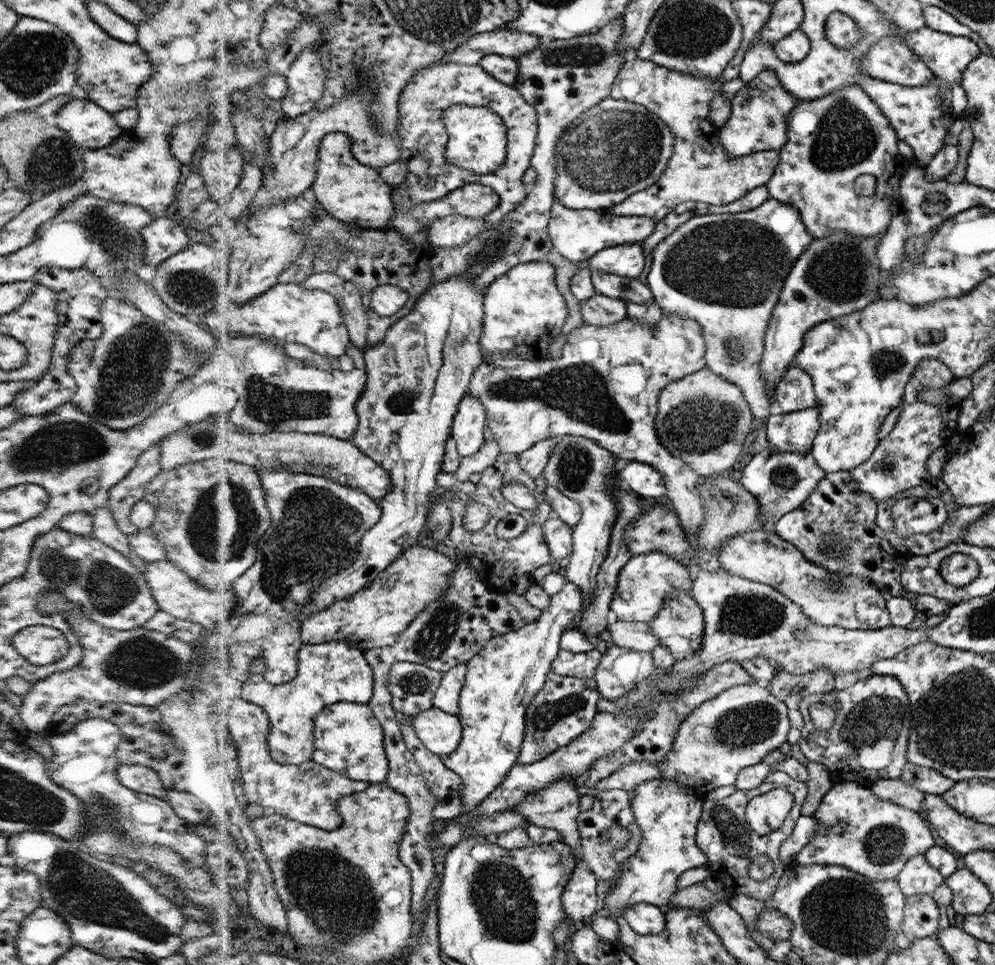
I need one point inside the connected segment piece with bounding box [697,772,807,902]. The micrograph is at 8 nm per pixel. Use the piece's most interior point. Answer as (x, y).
(726, 837)

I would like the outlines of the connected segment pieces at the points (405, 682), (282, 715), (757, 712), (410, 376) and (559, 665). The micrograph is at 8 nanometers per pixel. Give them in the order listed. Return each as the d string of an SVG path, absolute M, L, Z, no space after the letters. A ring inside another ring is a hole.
M398 661L388 681L393 694L393 705L402 714L416 717L434 708L436 694L442 686L445 673L426 664Z
M334 640L322 644L305 644L301 648L301 672L292 682L281 685L270 682L256 684L256 670L254 670L254 676L246 682L246 686L243 688L242 697L258 703L258 705L265 707L269 711L270 718L273 719L273 729L270 734L270 751L272 751L274 760L281 762L283 765L296 766L312 761L317 749L317 717L332 704L338 704L338 702L368 704L374 698L377 674L366 654L367 651L363 651L360 647L350 646L344 640Z
M750 682L733 686L712 700L706 701L704 705L700 705L686 717L674 738L672 752L668 753L664 762L658 762L656 766L650 762L630 762L629 765L622 766L622 769L609 778L604 778L602 786L598 786L598 792L600 790L603 792L625 790L630 794L644 782L662 778L677 783L690 797L694 796L696 799L704 801L712 790L720 788L720 786L734 785L737 782L737 776L743 769L746 769L746 766L762 763L762 758L766 754L779 750L782 744L786 744L786 736L788 736L791 726L789 705L783 699L775 696L768 685L761 682Z
M466 276L453 277L448 282L430 286L416 309L406 319L400 319L390 330L386 341L363 350L369 381L364 396L358 402L361 426L352 441L392 473L394 492L390 492L389 496L382 500L384 516L378 525L366 533L360 545L358 561L354 561L352 566L341 573L326 579L314 591L314 601L310 601L306 616L301 617L306 619L318 612L324 612L333 604L350 600L358 592L366 590L391 568L402 553L420 542L434 510L434 492L437 492L441 485L447 446L452 439L461 402L469 392L473 374L484 361L485 351L480 341L484 319L484 295L481 294L480 287L474 286L474 282L470 282Z
M593 648L585 653L574 653L569 650L561 650L557 660L553 662L552 670L558 675L572 676L576 678L594 677L597 665L600 664L602 653Z

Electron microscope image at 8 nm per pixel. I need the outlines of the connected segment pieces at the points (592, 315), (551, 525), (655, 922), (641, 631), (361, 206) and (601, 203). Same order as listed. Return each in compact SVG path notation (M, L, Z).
M592 295L581 304L584 324L604 327L616 325L628 317L628 307L620 299L609 298L606 295Z
M552 515L544 522L543 532L553 561L562 566L573 554L573 527Z
M642 902L629 906L629 909L625 910L624 918L638 934L655 935L664 930L665 916L660 907Z
M617 620L609 624L608 630L614 645L627 649L651 653L656 646L661 644L661 640L657 634L654 634L649 622Z
M344 132L328 134L320 149L318 178L313 190L318 201L330 214L347 223L358 223L364 229L382 229L390 225L397 209L394 203L396 185L388 183L380 169L358 159L353 151L353 138Z
M604 99L582 116L568 125L565 134L557 144L557 180L558 200L570 210L603 209L609 210L635 193L648 189L660 180L661 174L668 168L669 158L673 156L676 136L662 119L645 106L622 99Z

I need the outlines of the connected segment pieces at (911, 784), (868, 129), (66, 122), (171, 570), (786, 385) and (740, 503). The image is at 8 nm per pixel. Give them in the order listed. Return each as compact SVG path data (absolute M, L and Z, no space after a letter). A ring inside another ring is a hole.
M908 762L899 779L880 779L870 786L870 790L878 798L897 803L907 810L920 810L923 793L941 795L955 784L954 780L930 767Z
M854 83L854 85L848 85L847 88L834 90L832 94L824 98L799 102L796 108L792 109L792 112L788 115L788 122L788 140L780 150L781 162L778 164L776 172L774 172L773 176L765 184L770 198L791 204L801 211L801 217L804 219L804 223L814 239L826 238L826 236L830 236L830 234L838 232L838 230L840 232L844 230L846 234L857 235L858 238L872 238L872 236L878 236L878 234L886 232L893 218L892 211L894 209L895 199L899 194L901 182L908 170L909 161L898 152L898 141L900 139L897 137L897 131L894 130L889 119L884 117L884 113L880 110L880 107L870 99L870 96L866 94L858 83ZM861 174L871 174L878 178L878 194L874 194L874 197L862 197L856 193L856 179Z
M88 98L73 99L56 112L57 126L83 150L101 150L123 134L114 115Z
M166 560L146 563L145 580L150 585L150 591L154 595L154 600L158 604L160 611L164 611L177 619L199 623L206 632L209 632L214 625L220 622L228 624L234 612L238 608L238 595L234 584L220 584L216 589L208 589L186 575L184 570Z
M789 368L773 392L780 408L786 413L812 408L818 401L813 377L800 368Z
M717 475L700 481L697 488L700 498L704 498L705 511L698 534L702 546L710 552L717 554L722 545L738 534L762 529L761 502L740 481L733 480L729 475Z

